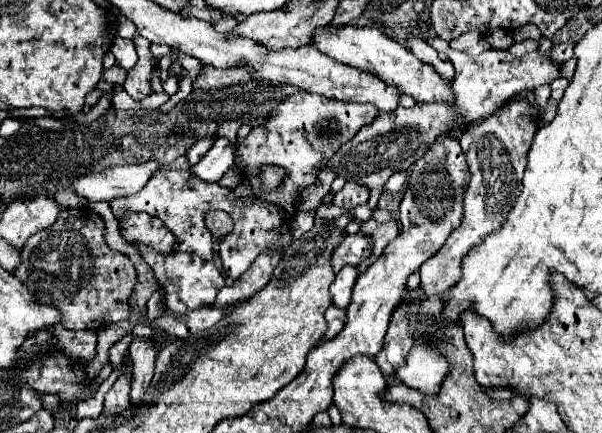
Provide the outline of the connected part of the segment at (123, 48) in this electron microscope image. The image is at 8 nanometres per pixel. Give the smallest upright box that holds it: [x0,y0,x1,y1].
[110,37,138,71]

